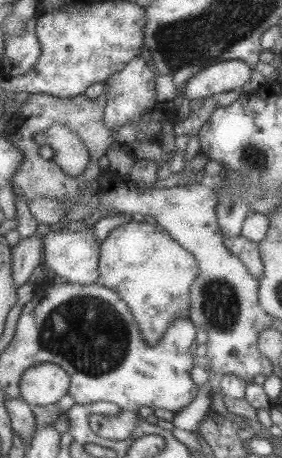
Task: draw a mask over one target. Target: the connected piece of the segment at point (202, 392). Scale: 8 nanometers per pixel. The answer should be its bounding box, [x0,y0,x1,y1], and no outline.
[172,382,211,431]

